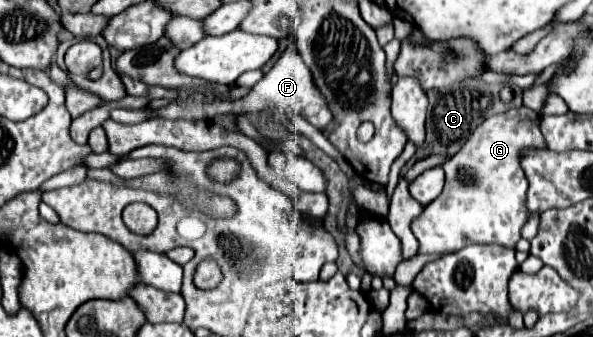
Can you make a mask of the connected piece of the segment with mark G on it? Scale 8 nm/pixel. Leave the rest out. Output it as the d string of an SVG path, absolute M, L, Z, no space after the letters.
M518 107L488 117L472 133L470 141L442 165L446 171L444 191L412 221L412 231L420 243L418 253L454 253L474 243L516 247L522 237L520 231L530 217L526 209L528 179L520 167L520 151L545 148L548 146L536 111Z

